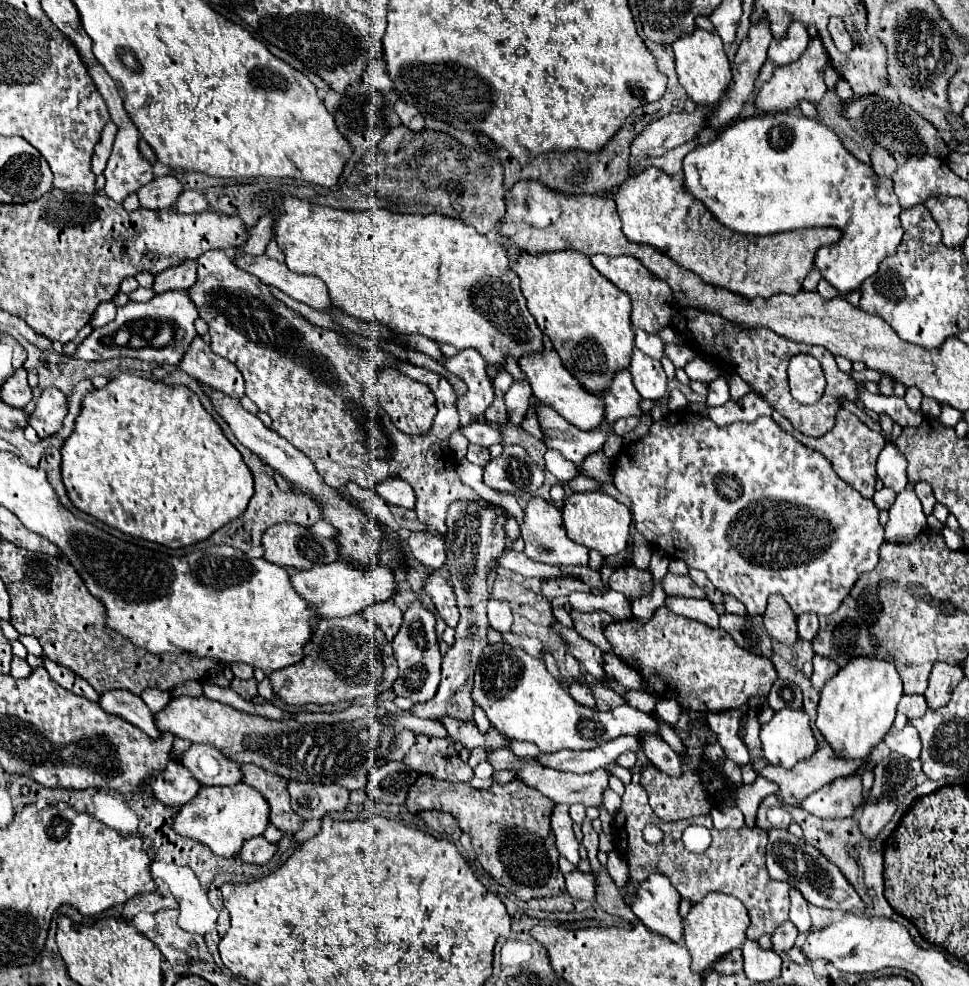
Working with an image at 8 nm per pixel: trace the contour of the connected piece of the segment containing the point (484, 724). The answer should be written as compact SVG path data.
M475 707L473 719L482 734L485 734L490 728L489 720L482 708Z

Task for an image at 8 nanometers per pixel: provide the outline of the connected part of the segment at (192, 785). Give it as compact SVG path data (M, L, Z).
M169 762L163 774L155 774L149 778L149 784L155 796L169 806L183 806L199 792L199 782L195 776L179 762Z

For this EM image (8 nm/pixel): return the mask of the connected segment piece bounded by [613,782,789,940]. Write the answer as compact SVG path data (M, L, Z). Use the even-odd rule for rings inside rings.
M631 782L625 786L621 810L613 818L613 838L615 838L617 850L625 856L629 864L631 878L635 878L633 882L637 884L643 882L647 874L659 872L673 882L673 886L681 896L689 896L691 902L699 902L709 892L723 892L739 898L751 918L751 924L747 928L749 940L757 940L763 934L773 934L775 928L789 918L789 884L773 880L765 868L767 830L747 828L747 826L739 830L717 830L713 826L711 816L697 816L697 818L679 820L679 822L663 822L655 818L655 812L647 802L647 792L643 790L643 786ZM647 824L657 824L665 832L665 838L661 844L649 846L643 840L641 830ZM689 824L705 826L713 836L711 846L701 854L689 852L683 846L681 834Z

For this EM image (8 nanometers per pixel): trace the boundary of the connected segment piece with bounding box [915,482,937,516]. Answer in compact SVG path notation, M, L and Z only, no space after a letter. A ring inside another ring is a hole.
M917 482L915 484L915 494L917 494L917 498L921 500L921 504L923 504L923 512L927 514L927 516L931 516L931 512L933 512L933 506L935 506L935 496L933 496L933 490L931 490L931 486L927 484L927 482Z

